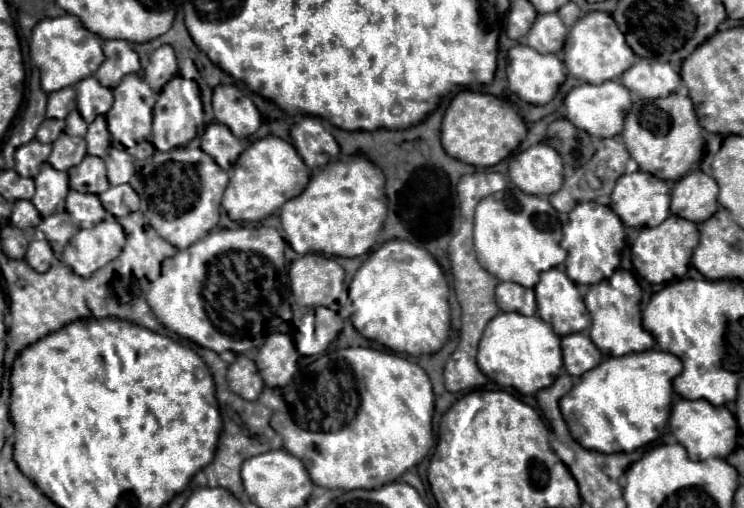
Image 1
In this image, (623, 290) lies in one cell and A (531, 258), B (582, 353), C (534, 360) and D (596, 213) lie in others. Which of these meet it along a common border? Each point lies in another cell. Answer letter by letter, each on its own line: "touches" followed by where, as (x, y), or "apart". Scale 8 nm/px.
A: apart
B: touches (595, 345)
C: apart
D: touches (604, 279)

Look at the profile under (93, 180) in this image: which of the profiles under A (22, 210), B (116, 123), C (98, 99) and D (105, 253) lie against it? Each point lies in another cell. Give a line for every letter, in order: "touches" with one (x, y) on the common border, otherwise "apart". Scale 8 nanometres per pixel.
A: apart
B: apart
C: apart
D: apart

